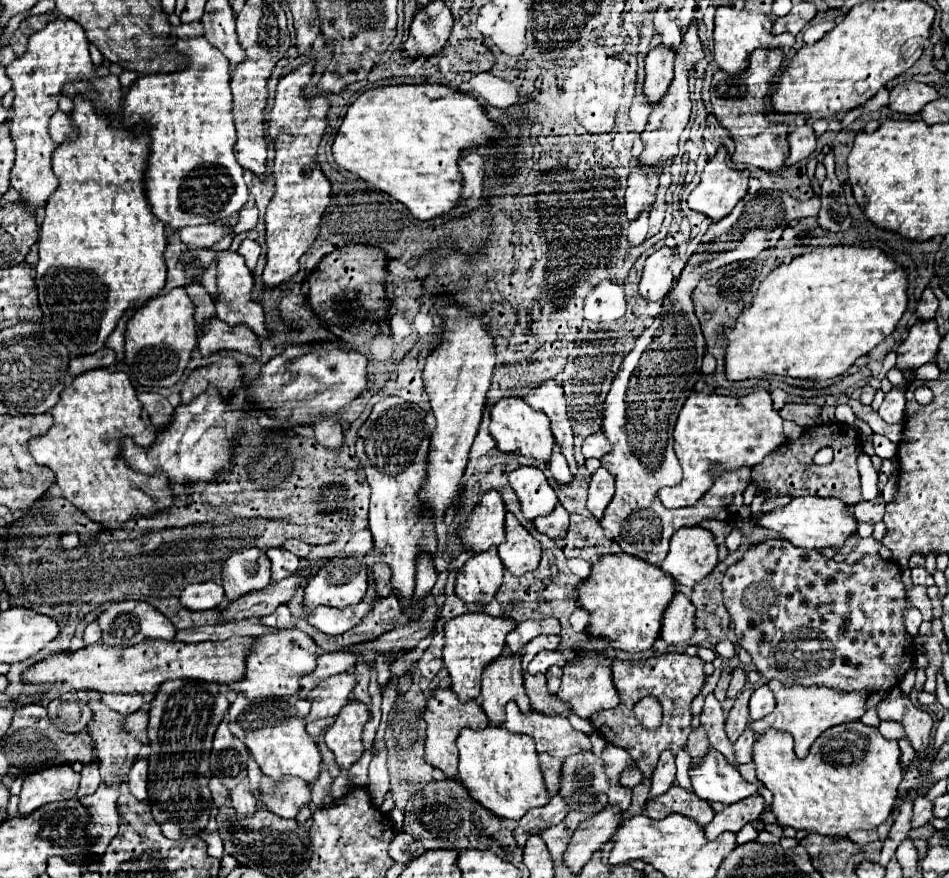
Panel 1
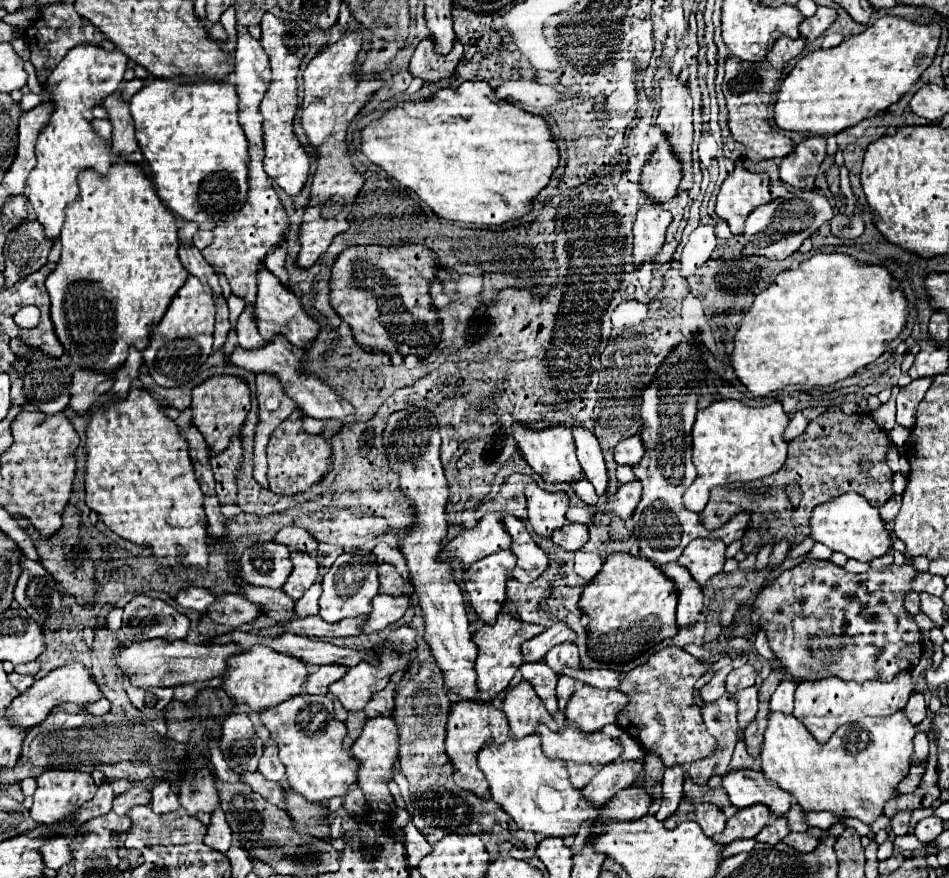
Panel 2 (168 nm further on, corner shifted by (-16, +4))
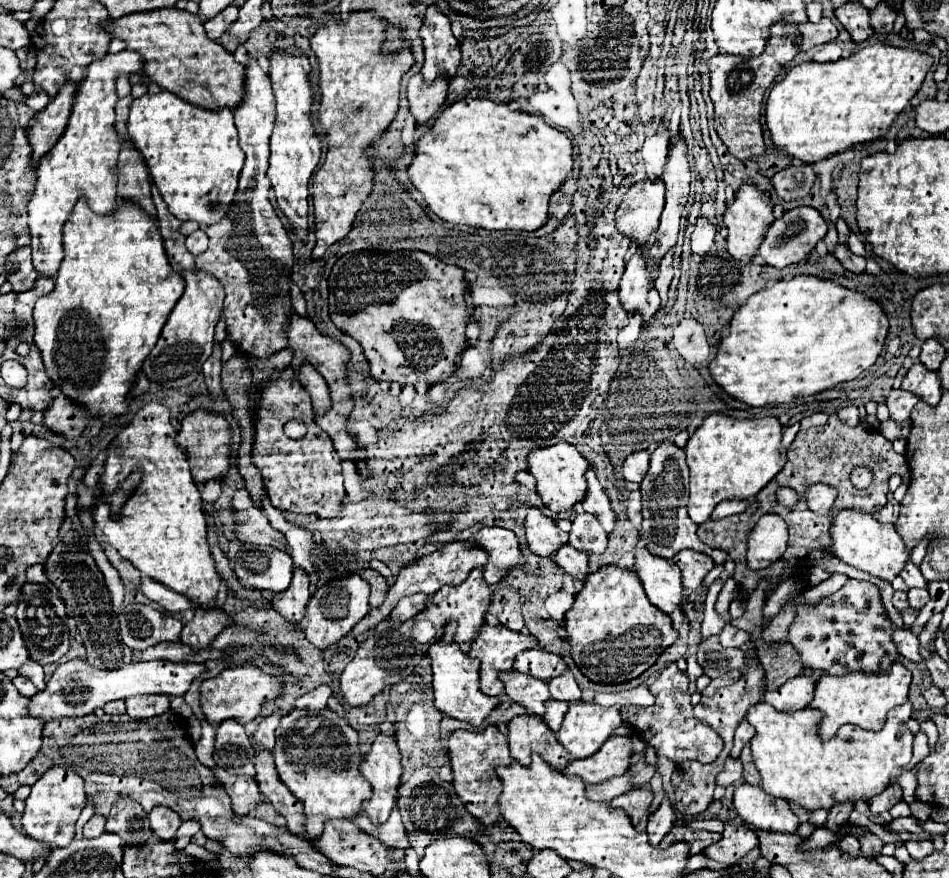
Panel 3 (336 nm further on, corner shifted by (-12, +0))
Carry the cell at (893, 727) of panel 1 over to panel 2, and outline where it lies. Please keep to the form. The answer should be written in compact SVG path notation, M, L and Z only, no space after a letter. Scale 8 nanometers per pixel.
M916 731L916 735L914 735L914 757L912 757L912 763L924 761L926 755L928 755L928 733Z

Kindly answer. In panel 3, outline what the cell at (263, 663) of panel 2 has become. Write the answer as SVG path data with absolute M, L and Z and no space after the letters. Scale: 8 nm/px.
M250 663L232 665L226 667L214 679L206 679L200 683L200 707L204 719L212 725L220 725L226 719L236 719L242 725L246 725L248 721L254 721L260 715L260 705L264 701L274 701L280 693L282 693L280 677L268 675Z

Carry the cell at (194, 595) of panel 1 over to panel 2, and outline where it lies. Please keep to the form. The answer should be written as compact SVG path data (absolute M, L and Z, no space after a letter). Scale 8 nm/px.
M188 587L176 595L176 601L182 607L194 609L198 613L204 613L204 609L208 609L208 605L212 605L212 601L216 601L216 599L218 597L210 589L202 589L202 587Z

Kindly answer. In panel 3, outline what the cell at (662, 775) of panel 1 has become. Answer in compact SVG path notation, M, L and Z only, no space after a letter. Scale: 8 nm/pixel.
M664 799L664 803L658 807L658 811L652 813L648 819L646 833L648 833L648 839L652 841L652 845L660 845L662 837L668 833L668 829L672 829L674 821L676 821L674 809L668 803L668 799Z

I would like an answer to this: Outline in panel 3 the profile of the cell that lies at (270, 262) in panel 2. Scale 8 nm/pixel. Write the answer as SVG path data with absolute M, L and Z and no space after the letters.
M292 287L292 305L294 305L294 313L304 317L306 315L306 301L304 301L304 293L300 289Z

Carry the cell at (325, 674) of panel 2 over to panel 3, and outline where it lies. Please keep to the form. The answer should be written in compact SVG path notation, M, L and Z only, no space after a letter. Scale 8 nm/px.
M320 685L314 691L298 697L294 701L294 709L308 709L308 711L320 711L326 707L328 697L332 695L332 689L328 685Z

